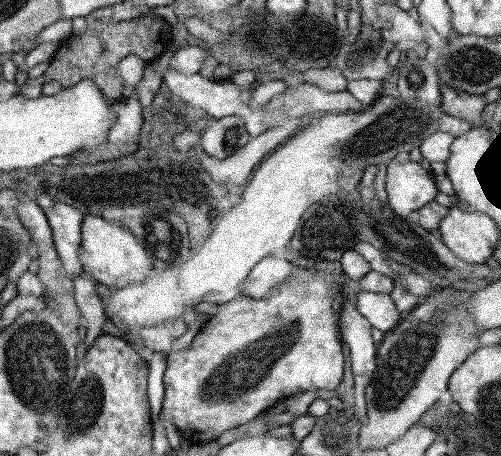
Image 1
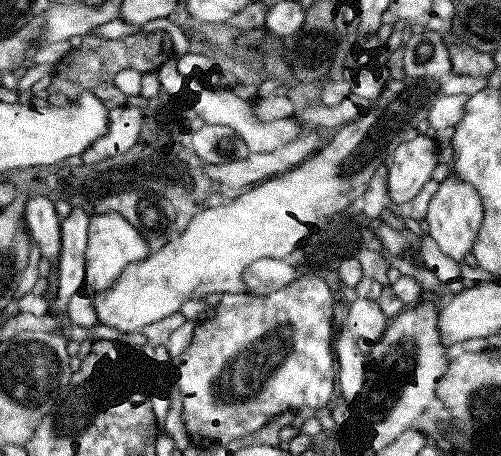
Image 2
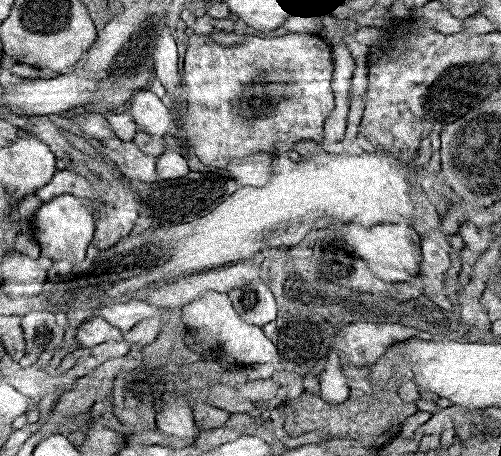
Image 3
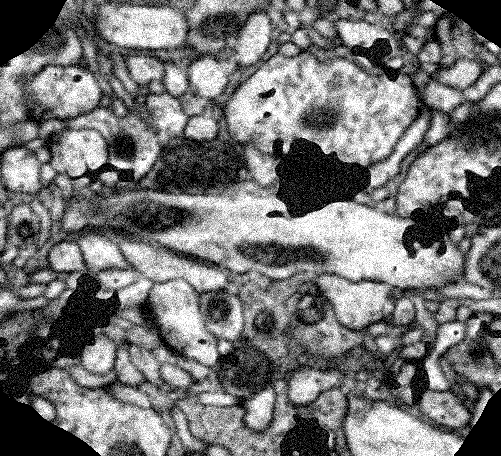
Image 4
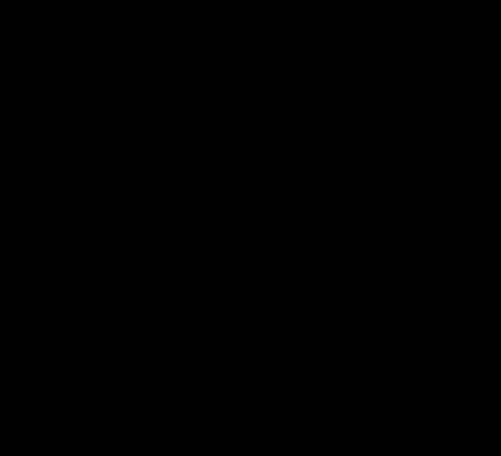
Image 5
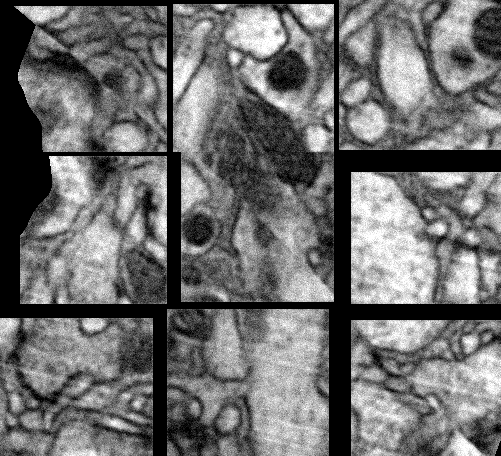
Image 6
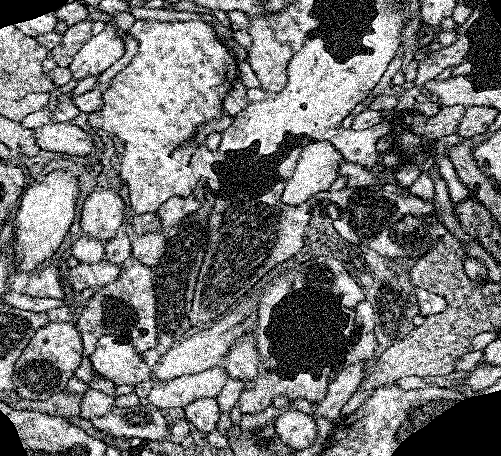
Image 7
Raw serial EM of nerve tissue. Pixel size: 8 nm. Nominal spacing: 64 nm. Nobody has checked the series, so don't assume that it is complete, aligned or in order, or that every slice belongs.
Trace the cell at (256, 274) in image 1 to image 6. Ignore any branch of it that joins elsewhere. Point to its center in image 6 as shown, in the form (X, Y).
(318, 188)

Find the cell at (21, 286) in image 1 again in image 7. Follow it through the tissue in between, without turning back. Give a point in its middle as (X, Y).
(386, 103)

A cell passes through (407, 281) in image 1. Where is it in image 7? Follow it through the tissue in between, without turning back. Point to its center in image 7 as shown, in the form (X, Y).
(47, 283)

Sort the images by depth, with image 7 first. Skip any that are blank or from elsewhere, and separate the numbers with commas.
7, 6, 4, 3, 2, 1

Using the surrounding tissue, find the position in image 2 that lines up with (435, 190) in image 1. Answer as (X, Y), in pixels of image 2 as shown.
(433, 164)

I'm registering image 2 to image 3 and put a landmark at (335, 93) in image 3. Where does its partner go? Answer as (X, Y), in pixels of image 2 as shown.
(180, 388)

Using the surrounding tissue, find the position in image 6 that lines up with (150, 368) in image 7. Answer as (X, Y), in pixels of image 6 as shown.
(228, 46)

